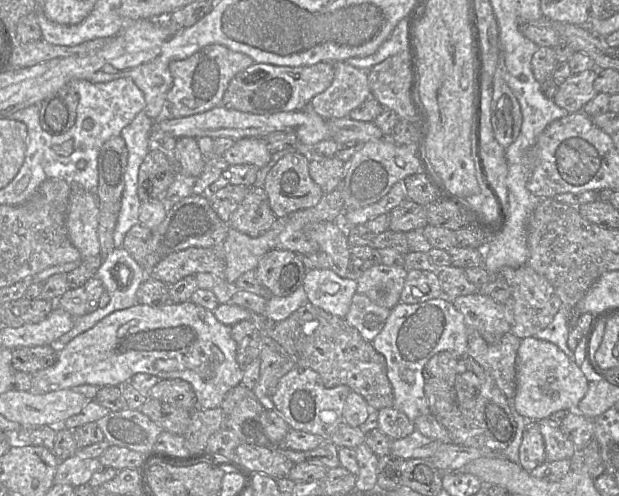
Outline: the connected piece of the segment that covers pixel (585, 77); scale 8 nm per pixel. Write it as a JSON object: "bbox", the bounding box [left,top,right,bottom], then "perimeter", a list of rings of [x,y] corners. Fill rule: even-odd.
{"bbox":[553,68,597,113],"perimeter":[[[595,68],[568,77],[559,85],[553,98],[554,103],[569,113],[582,111],[584,106],[597,94],[594,89],[597,70]]]}

